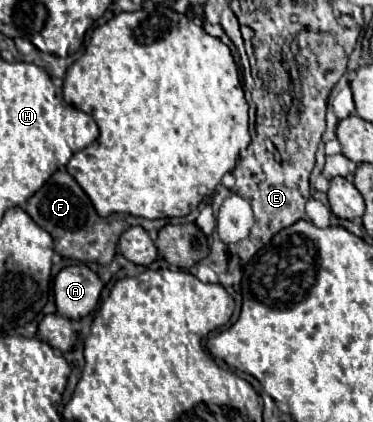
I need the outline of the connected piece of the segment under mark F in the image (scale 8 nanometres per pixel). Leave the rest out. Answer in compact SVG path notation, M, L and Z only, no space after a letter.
M57 170L39 192L35 192L25 206L25 212L47 230L55 242L55 252L63 258L73 258L81 262L109 264L117 252L117 242L125 230L123 220L109 216L101 218L83 188L67 174L67 170Z

